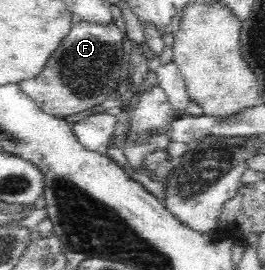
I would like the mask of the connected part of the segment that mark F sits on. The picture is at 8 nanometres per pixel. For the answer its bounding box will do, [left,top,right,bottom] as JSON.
[16,20,125,119]

